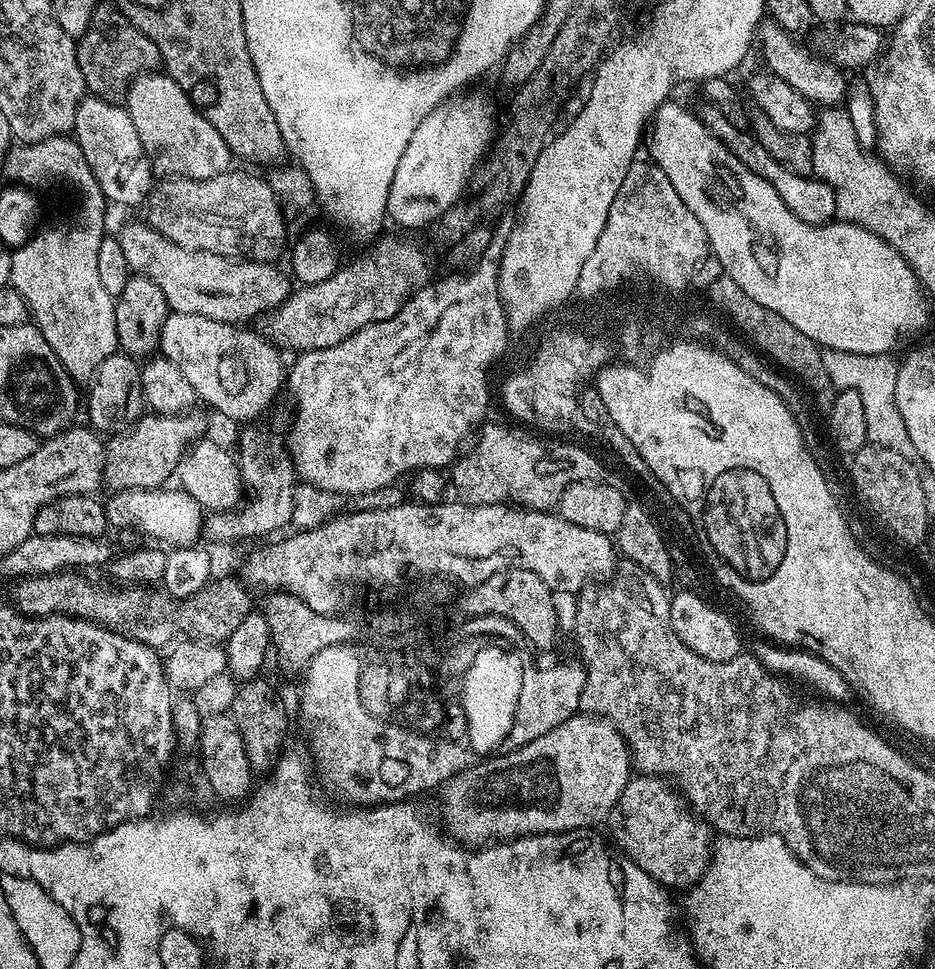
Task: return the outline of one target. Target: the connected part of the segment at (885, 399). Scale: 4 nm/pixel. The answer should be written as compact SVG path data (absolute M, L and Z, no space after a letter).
M844 354L840 357L840 364L844 368L835 370L835 379L844 380L843 387L853 388L862 398L866 410L869 441L877 448L889 448L898 454L911 457L914 452L912 439L894 402L897 365L883 364L879 360L881 357L876 354Z

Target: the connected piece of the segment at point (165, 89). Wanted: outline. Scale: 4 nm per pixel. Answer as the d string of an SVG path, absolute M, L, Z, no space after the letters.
M142 74L128 88L126 114L134 122L134 130L144 147L143 155L152 162L152 171L160 178L179 178L181 180L205 180L229 171L233 167L234 157L231 150L222 142L222 134L210 126L203 111L192 105L189 93L167 74Z

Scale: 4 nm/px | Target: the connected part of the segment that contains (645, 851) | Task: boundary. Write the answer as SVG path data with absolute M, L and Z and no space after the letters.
M643 774L633 775L616 802L615 816L617 846L628 855L631 863L637 864L653 880L664 886L690 886L704 874L710 858L709 833L662 780Z

